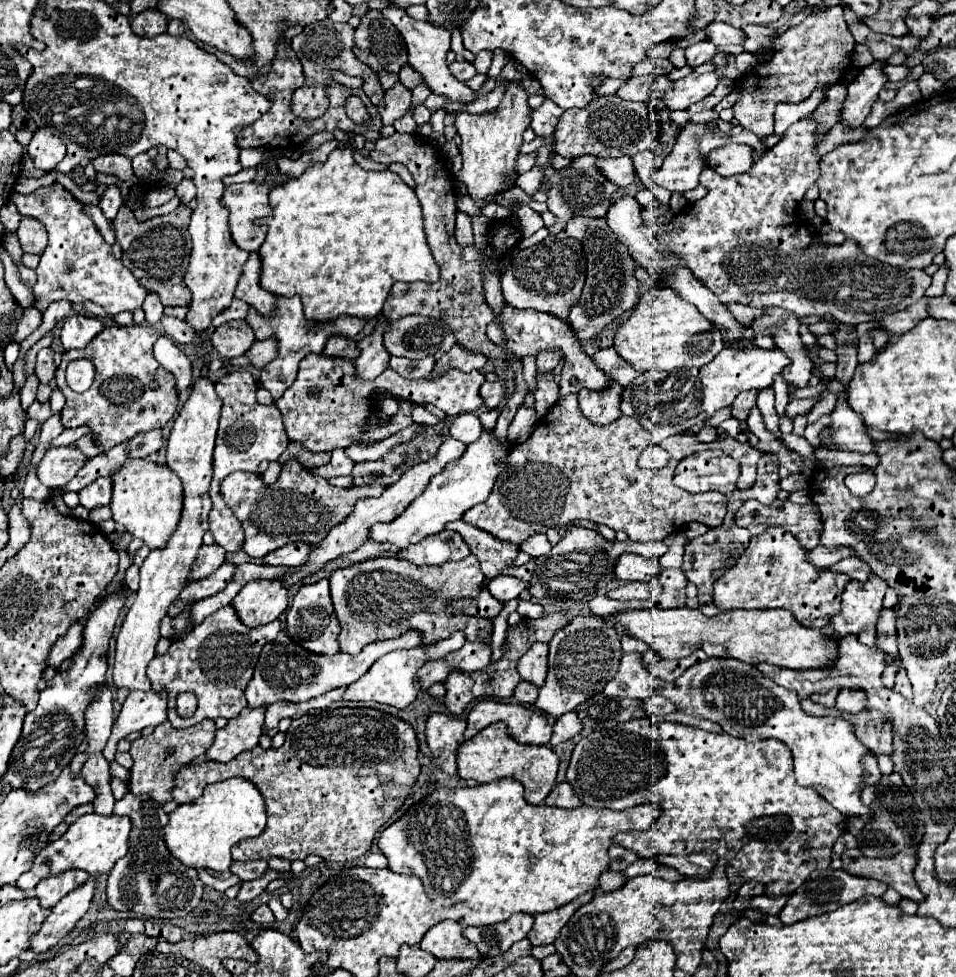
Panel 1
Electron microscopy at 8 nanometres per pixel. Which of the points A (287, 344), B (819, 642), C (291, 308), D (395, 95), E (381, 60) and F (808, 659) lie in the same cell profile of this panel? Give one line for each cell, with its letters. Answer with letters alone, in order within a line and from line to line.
A C
B F
D
E

